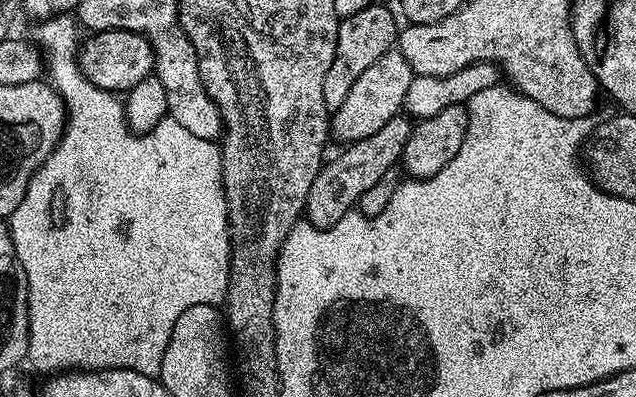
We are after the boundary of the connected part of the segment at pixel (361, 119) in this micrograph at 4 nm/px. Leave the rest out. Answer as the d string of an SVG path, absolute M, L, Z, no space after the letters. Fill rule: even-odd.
M391 48L372 64L372 68L352 84L351 91L348 92L348 100L340 104L340 108L333 111L330 128L333 137L339 138L342 144L359 142L364 140L364 136L372 136L375 132L380 132L384 124L388 124L392 119L399 117L403 113L408 96L408 88L414 83L416 75L408 60L396 48Z

